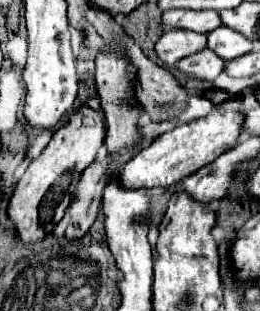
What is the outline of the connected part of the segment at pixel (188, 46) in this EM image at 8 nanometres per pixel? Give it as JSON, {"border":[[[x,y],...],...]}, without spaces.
{"border":[[[174,28],[162,34],[162,38],[156,44],[156,54],[164,64],[174,64],[204,48],[206,48],[206,34]]]}

